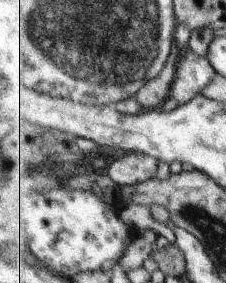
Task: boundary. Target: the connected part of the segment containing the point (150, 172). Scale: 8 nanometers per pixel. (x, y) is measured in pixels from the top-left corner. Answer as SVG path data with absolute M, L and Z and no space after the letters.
M141 152L131 153L115 159L106 171L118 187L137 185L156 177L159 160Z

